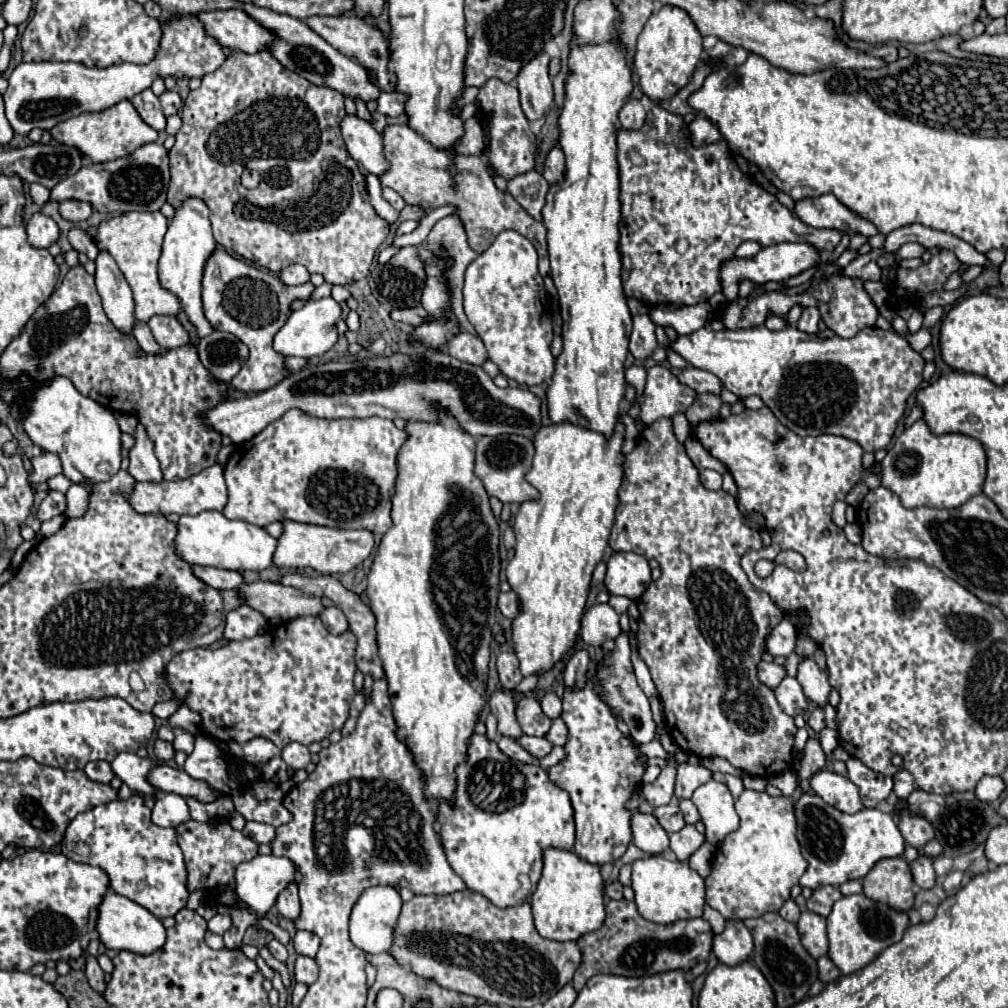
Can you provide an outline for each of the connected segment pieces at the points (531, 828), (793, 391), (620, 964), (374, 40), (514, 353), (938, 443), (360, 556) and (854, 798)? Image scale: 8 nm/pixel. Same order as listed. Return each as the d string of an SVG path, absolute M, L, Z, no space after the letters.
M472 735L468 739L468 761L458 765L456 775L458 787L454 805L442 801L438 807L440 837L448 863L464 879L470 891L484 895L496 907L504 909L528 901L540 881L544 847L564 847L566 851L574 849L576 827L568 793L548 779L546 769L506 757L496 743L486 739L486 735Z
M764 325L740 331L712 331L702 327L692 335L678 335L670 341L670 349L682 355L688 363L698 369L714 373L722 385L736 397L746 399L750 395L762 397L768 409L796 435L842 435L856 441L864 451L876 451L888 447L892 435L906 411L906 401L914 395L922 383L924 359L916 353L900 335L882 331L878 327L866 327L852 339L812 339L798 341L802 333L796 327L782 331L768 331Z
M608 901L604 925L598 931L586 933L578 939L578 947L582 951L582 965L574 973L572 987L580 991L582 985L598 973L642 977L670 969L690 971L698 961L708 959L712 951L712 939L712 927L702 917L690 921L676 921L672 925L656 925L652 921L646 921L638 913L634 901Z
M344 15L344 17L310 17L306 19L308 27L312 27L312 31L316 31L322 39L326 39L332 47L336 47L342 55L348 55L352 59L356 59L362 67L366 67L366 71L372 71L372 75L376 75L376 85L382 91L396 91L396 75L392 75L392 71L388 71L388 59L392 57L392 49L388 47L390 39L384 37L384 33L370 25L368 21L364 21L358 15Z
M502 231L494 243L468 265L464 275L464 311L484 341L488 359L492 359L508 379L526 387L548 383L554 371L554 355L550 353L554 333L542 283L536 249L516 231Z
M918 419L912 427L908 427L882 459L882 485L894 491L908 509L922 505L956 509L982 491L984 479L984 445L978 439L962 433L934 435L924 419Z
M284 521L284 533L278 539L274 565L292 571L312 567L322 575L340 575L356 569L372 553L372 549L374 549L374 533L368 529L332 529Z
M834 771L816 773L810 779L810 787L818 797L824 799L824 803L828 803L830 807L836 807L838 811L856 813L862 809L862 801L856 785Z

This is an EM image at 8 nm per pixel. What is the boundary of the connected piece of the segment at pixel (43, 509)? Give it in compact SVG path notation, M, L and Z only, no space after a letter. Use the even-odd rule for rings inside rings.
M48 491L46 499L38 507L36 517L40 521L48 521L48 519L54 519L58 515L64 515L64 511L66 511L66 495L60 491Z

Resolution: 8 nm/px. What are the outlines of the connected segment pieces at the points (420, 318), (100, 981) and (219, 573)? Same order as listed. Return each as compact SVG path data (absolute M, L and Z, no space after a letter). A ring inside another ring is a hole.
M418 305L418 307L412 307L412 309L394 309L392 319L404 321L404 323L410 323L410 325L422 325L424 321L428 321L428 313L424 311L422 305Z
M88 957L88 963L86 963L86 977L88 977L88 983L94 991L98 993L104 993L106 991L106 981L104 981L104 971L100 969L98 961L94 957Z
M192 565L192 573L204 581L206 585L214 589L238 589L244 579L236 571L226 571L226 569L214 569L214 567L202 567L202 565Z

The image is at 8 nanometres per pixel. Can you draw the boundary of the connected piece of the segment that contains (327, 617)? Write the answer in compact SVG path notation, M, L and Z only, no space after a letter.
M326 607L320 619L334 635L342 635L344 631L348 631L348 619L344 619L344 613L338 607Z

